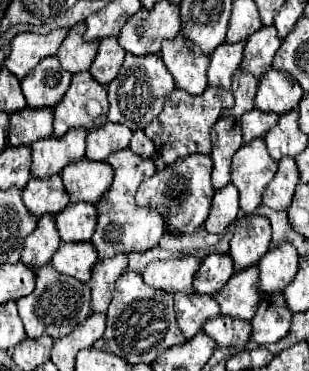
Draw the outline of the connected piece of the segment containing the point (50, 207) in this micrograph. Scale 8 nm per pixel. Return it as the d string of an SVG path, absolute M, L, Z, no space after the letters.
M60 175L50 179L30 179L22 191L22 201L36 219L44 215L58 215L68 205L68 193Z

